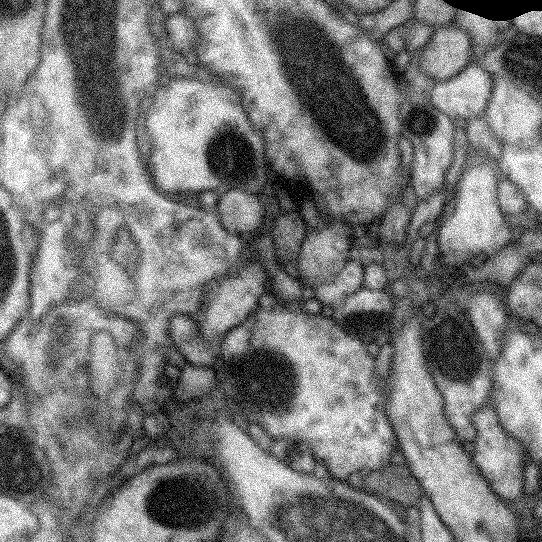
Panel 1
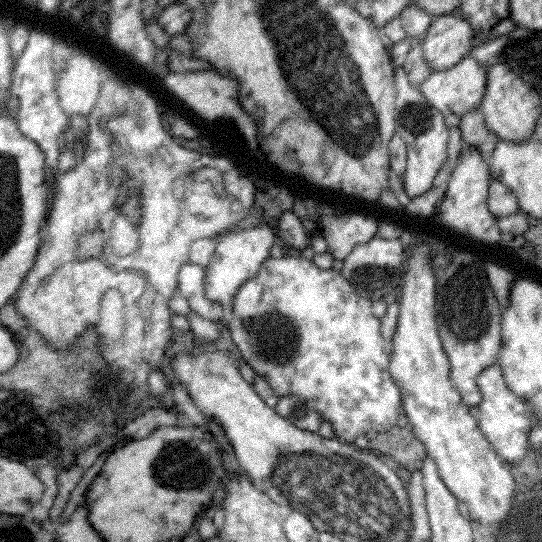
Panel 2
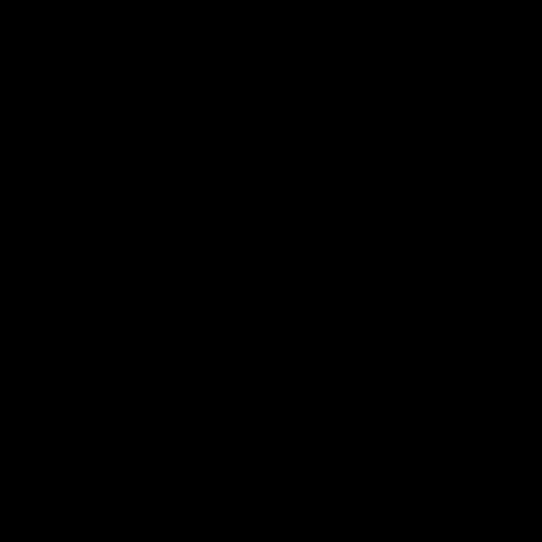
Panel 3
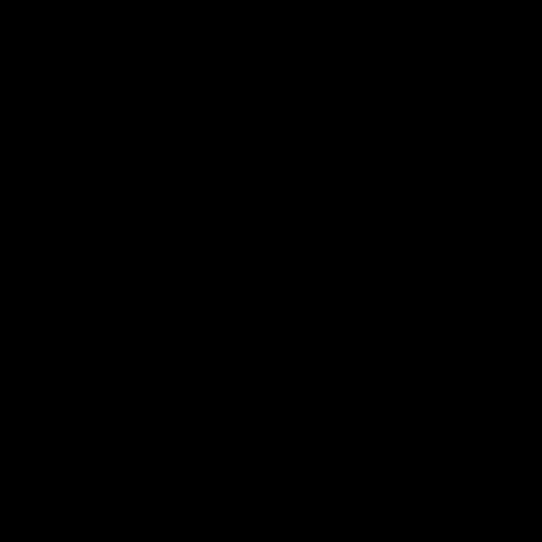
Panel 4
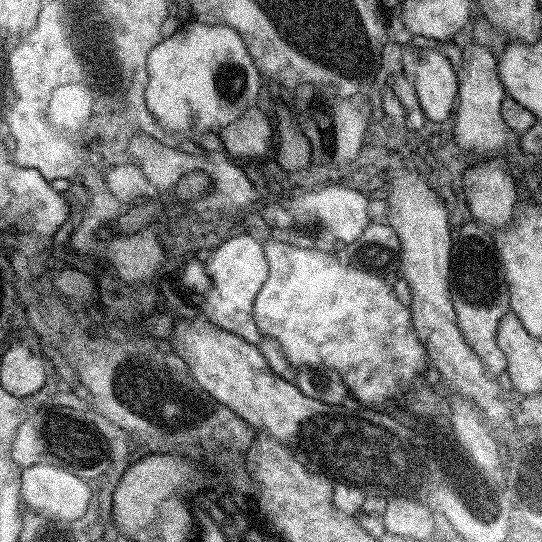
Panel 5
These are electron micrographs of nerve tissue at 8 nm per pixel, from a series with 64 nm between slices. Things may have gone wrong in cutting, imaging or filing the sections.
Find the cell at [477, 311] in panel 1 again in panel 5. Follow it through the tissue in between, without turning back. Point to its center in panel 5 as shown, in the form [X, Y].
[490, 191]

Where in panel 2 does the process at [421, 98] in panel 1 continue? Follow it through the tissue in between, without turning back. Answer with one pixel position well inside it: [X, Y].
[416, 69]

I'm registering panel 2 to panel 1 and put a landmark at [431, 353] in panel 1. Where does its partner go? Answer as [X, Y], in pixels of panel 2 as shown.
[441, 311]

